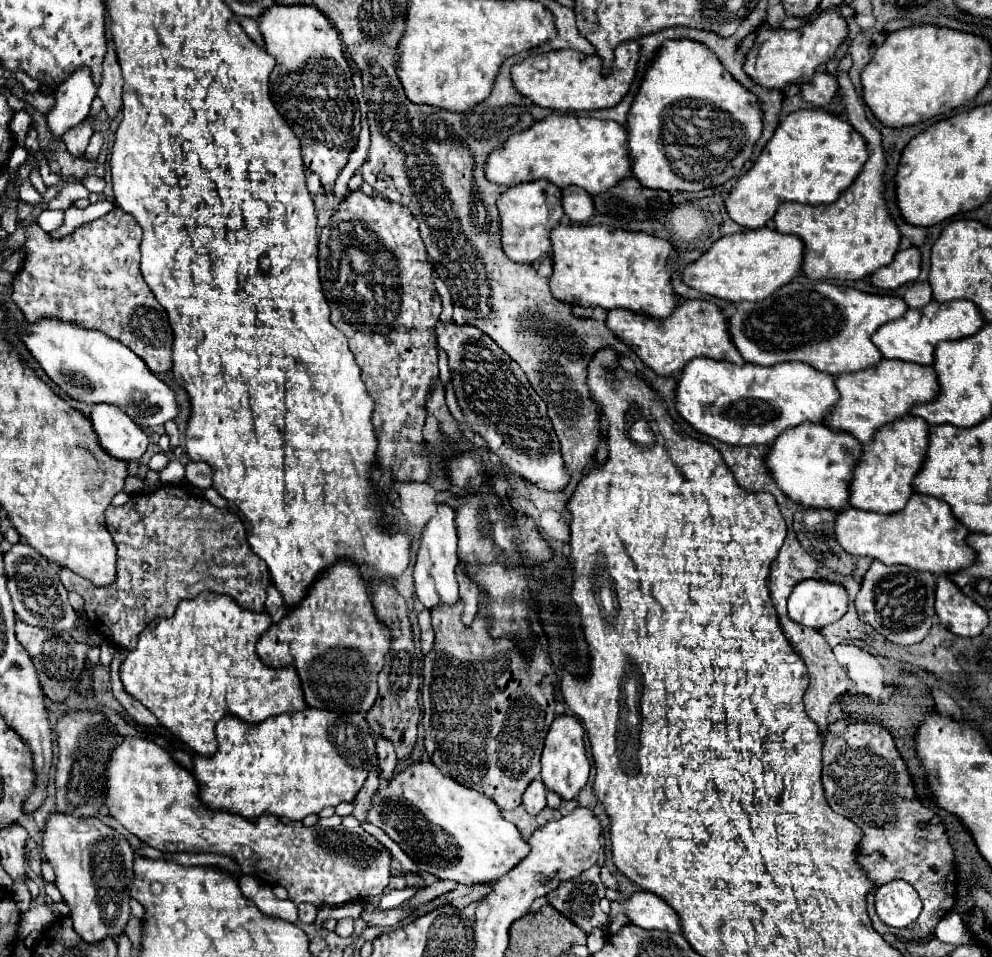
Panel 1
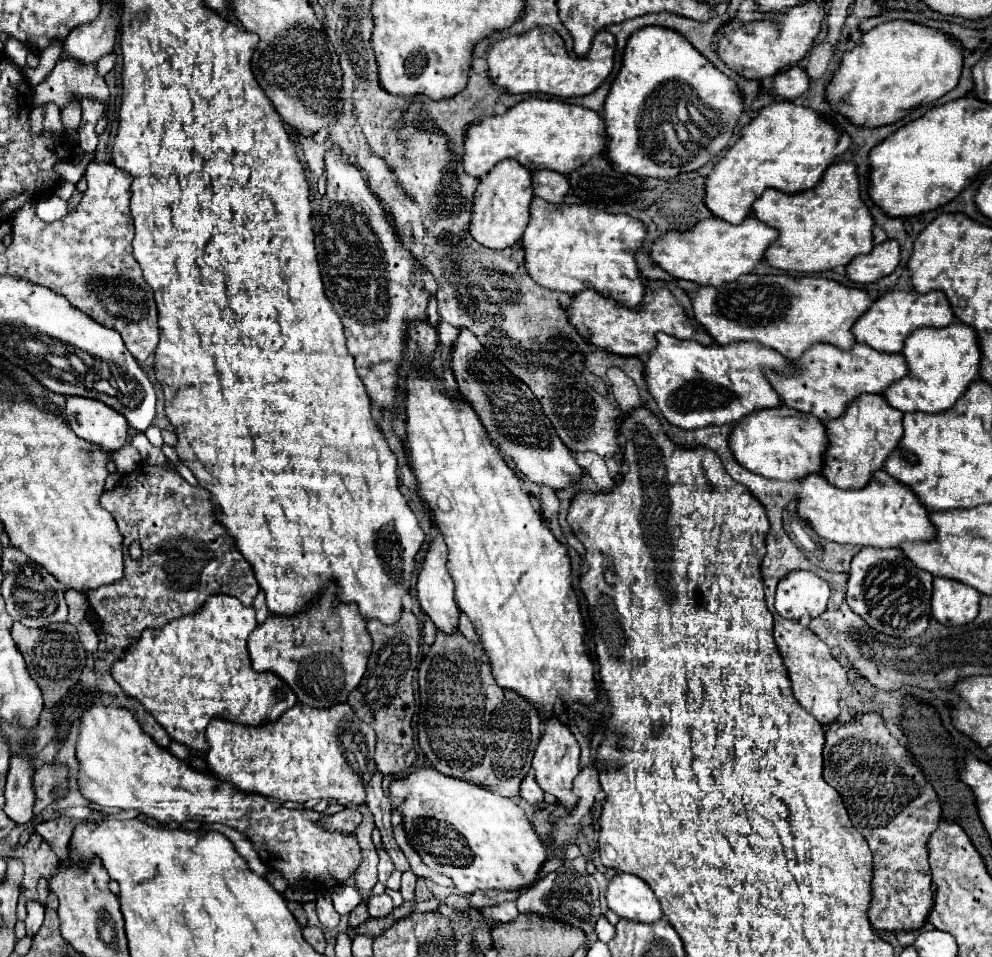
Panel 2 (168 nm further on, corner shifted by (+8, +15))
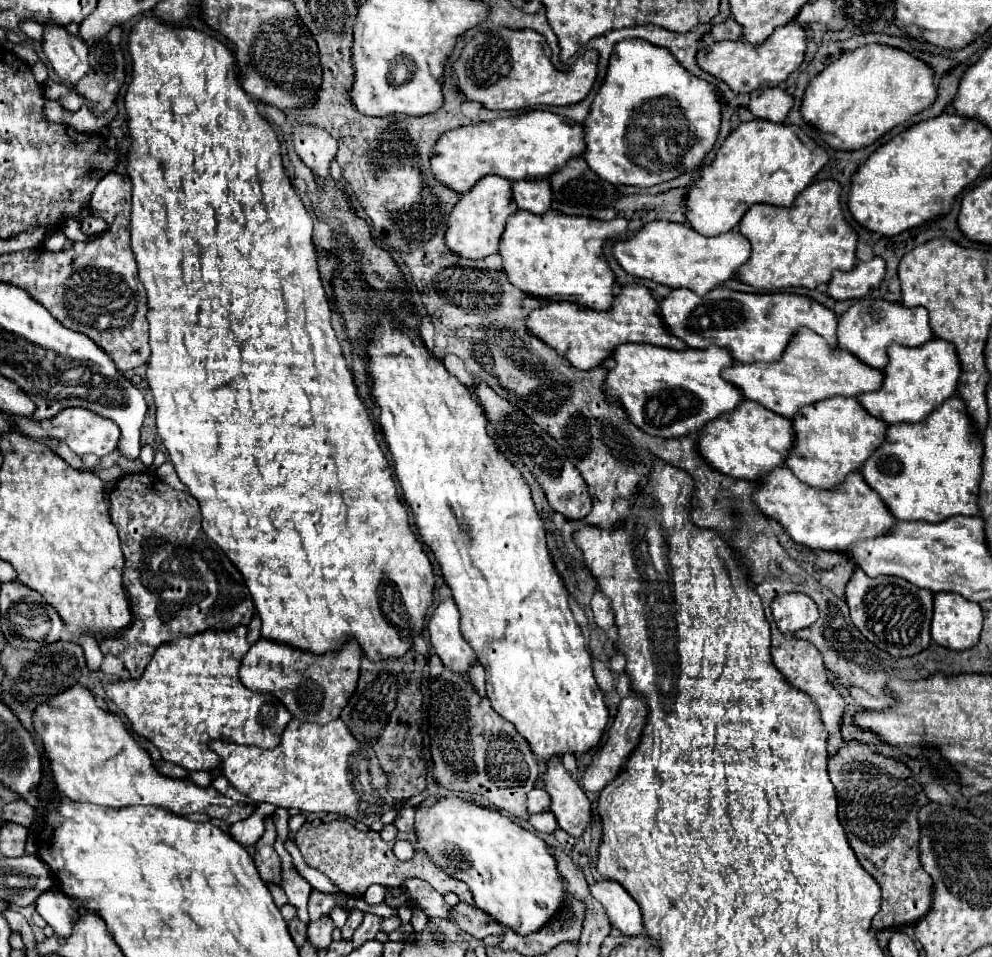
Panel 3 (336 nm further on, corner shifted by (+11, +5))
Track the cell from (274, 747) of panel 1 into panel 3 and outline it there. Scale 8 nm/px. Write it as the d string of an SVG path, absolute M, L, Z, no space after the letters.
M340 718L324 726L290 720L282 742L274 750L238 746L224 740L210 742L210 750L222 758L222 770L228 782L256 802L298 808L302 812L334 812L360 820L366 826L394 808L394 800L388 794L388 776L374 750L366 750Z

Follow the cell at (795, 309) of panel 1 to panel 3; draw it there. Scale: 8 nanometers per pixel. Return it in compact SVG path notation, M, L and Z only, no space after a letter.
M718 286L710 290L706 296L692 294L692 290L676 288L672 290L664 300L660 300L660 316L668 330L676 334L676 338L684 340L690 348L708 348L712 344L726 348L732 354L734 362L774 362L780 360L782 352L786 350L790 338L794 336L796 328L806 326L812 332L820 334L828 344L836 346L836 322L838 316L818 304L812 298L806 296L796 296L796 294L744 294L744 292L734 292L730 288Z

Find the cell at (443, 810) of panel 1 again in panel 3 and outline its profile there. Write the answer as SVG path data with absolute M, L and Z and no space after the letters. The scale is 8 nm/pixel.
M430 796L416 808L416 834L428 856L450 876L468 884L476 908L488 912L496 922L512 928L516 934L532 934L566 908L564 880L556 870L556 858L536 834L524 830L492 808L462 802L458 796Z

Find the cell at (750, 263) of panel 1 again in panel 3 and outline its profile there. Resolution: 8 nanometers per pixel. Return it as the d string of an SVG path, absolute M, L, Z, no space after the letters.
M654 220L636 230L630 238L612 246L616 262L636 278L646 278L670 288L688 288L700 296L724 284L750 258L750 242L732 230L720 236L702 236L688 224Z

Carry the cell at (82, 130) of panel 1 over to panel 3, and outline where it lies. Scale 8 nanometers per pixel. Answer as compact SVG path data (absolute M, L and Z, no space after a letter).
M44 24L44 36L42 36L42 52L48 58L52 70L64 84L76 84L86 72L88 72L88 46L76 38L76 34L68 34L64 26L56 24Z

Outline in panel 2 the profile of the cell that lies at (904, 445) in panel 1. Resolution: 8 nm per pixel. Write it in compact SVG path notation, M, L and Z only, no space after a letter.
M861 394L841 418L829 420L825 426L829 432L829 450L823 476L837 488L861 490L871 482L871 474L883 470L885 460L899 446L903 436L903 412L889 408L881 394Z

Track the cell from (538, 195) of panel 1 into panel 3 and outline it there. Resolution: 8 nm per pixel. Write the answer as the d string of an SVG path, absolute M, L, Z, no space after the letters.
M496 176L482 178L468 194L462 194L458 204L452 208L452 214L448 216L444 244L454 250L454 254L460 254L462 258L470 260L482 260L490 254L496 254L500 236L506 226L506 218L516 210L518 208L512 202L512 182Z

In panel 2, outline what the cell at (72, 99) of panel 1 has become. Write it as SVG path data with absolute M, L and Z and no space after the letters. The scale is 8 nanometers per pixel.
M101 6L101 14L87 26L77 26L63 42L61 56L71 56L79 64L97 64L97 60L115 46L115 28L119 18L111 16L111 8Z

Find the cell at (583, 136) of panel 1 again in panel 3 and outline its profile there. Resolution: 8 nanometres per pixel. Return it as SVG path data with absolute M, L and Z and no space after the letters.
M532 110L494 122L468 124L438 138L432 148L430 170L438 182L458 194L468 192L482 176L498 174L506 180L548 178L572 156L584 154L584 128L550 110Z

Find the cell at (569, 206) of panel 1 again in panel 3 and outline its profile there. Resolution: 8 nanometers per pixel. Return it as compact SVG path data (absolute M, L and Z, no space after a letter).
M544 178L512 182L512 200L520 210L528 210L532 214L544 214L550 208L552 188Z

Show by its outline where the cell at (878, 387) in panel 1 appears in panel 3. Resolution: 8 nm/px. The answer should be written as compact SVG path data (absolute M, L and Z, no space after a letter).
M796 330L796 338L788 344L788 350L784 350L784 358L780 358L780 362L738 362L732 368L724 368L724 380L736 384L746 400L754 400L784 418L792 418L798 408L824 398L858 396L880 390L882 372L868 368L848 350L828 346L828 342L812 330Z

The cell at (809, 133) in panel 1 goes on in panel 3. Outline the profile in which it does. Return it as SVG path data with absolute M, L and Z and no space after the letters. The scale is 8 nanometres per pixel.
M780 86L754 90L750 94L748 110L762 120L744 122L732 130L718 148L714 162L700 170L694 186L690 186L686 194L686 220L696 232L704 236L730 232L752 204L792 206L796 196L828 162L828 154L804 136L798 126L774 124L784 122L792 102L792 96Z

